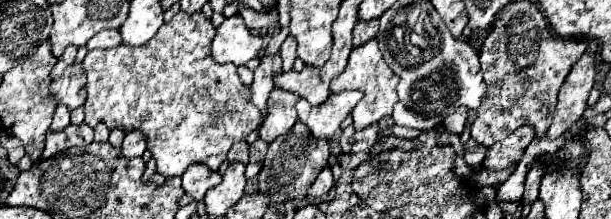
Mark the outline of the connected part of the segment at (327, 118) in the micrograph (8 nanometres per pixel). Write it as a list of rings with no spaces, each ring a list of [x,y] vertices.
[[[342,91],[336,95],[330,95],[322,105],[310,105],[306,99],[300,99],[296,103],[298,119],[308,125],[312,135],[316,139],[330,139],[338,129],[340,123],[352,113],[356,103],[362,99],[360,91]]]

